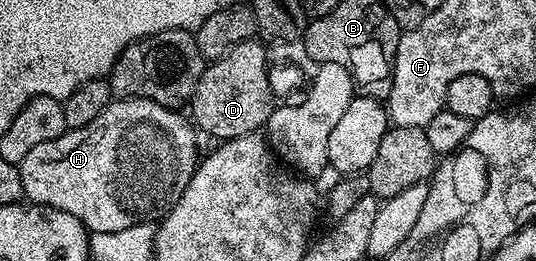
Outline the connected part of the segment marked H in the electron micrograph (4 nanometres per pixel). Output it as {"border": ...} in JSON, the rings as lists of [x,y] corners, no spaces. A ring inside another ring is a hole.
{"border":[[[122,97],[111,100],[110,105],[104,107],[104,111],[100,111],[100,115],[96,115],[96,119],[92,119],[92,123],[79,129],[67,129],[64,135],[60,135],[56,139],[48,139],[48,143],[39,143],[37,147],[32,147],[32,151],[28,151],[28,155],[24,155],[24,159],[17,167],[22,180],[25,200],[36,205],[47,205],[53,209],[68,211],[68,215],[76,215],[76,219],[84,222],[90,233],[124,231],[128,227],[161,222],[162,218],[169,213],[170,208],[180,199],[180,195],[184,195],[184,187],[188,187],[200,160],[200,152],[198,153],[199,134],[196,132],[195,126],[185,116],[182,118],[180,114],[178,109],[169,109],[152,99],[144,99],[143,97]]]}

